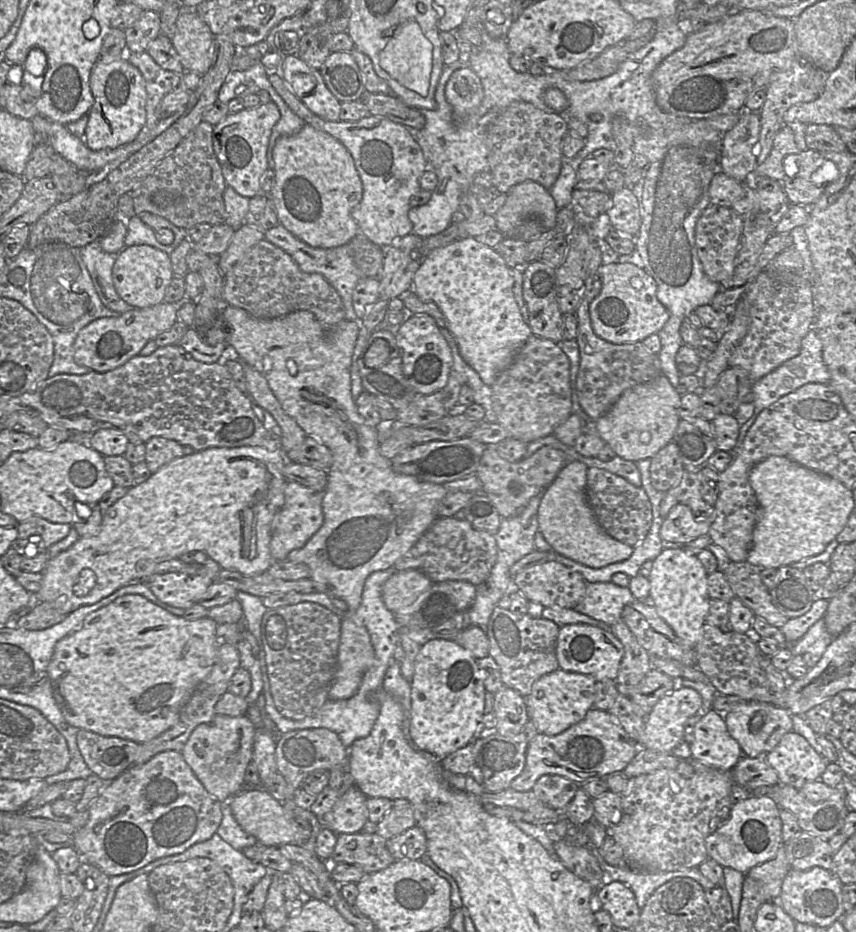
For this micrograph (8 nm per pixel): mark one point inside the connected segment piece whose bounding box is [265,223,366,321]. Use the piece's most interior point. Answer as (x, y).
(336, 265)

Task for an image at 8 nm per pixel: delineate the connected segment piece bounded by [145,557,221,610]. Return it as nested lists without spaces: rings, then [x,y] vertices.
[[[208,557],[195,573],[154,574],[145,583],[160,601],[185,610],[200,601],[220,570]]]

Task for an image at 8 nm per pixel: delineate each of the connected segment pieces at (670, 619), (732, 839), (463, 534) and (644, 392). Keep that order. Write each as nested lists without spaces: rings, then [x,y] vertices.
[[[665,547],[652,561],[648,580],[650,599],[658,615],[672,628],[677,637],[695,648],[703,637],[703,626],[709,612],[708,574],[697,555],[680,548]]]
[[[751,795],[731,807],[729,818],[705,840],[709,858],[722,867],[746,874],[751,868],[773,859],[783,844],[781,808],[768,795]]]
[[[442,517],[436,519],[418,542],[393,567],[396,571],[418,570],[432,583],[461,580],[478,586],[488,578],[497,560],[497,552],[493,535],[475,529],[467,520],[458,521],[454,517]]]
[[[662,374],[649,382],[625,390],[609,411],[594,421],[595,429],[604,442],[622,459],[633,462],[652,459],[663,447],[674,440],[681,420],[679,417],[680,401],[681,395]]]

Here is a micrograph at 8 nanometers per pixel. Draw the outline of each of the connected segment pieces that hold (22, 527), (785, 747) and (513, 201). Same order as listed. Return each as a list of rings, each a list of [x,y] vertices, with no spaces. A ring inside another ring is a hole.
[[[33,516],[16,525],[19,539],[41,541],[43,549],[65,538],[71,529],[70,524],[49,522],[39,516]]]
[[[793,730],[767,753],[767,761],[777,772],[779,783],[798,790],[807,782],[819,780],[829,763]]]
[[[534,181],[513,186],[507,193],[504,206],[495,215],[497,230],[505,238],[516,238],[518,227],[529,219],[539,219],[547,229],[554,229],[558,212],[549,190]]]

